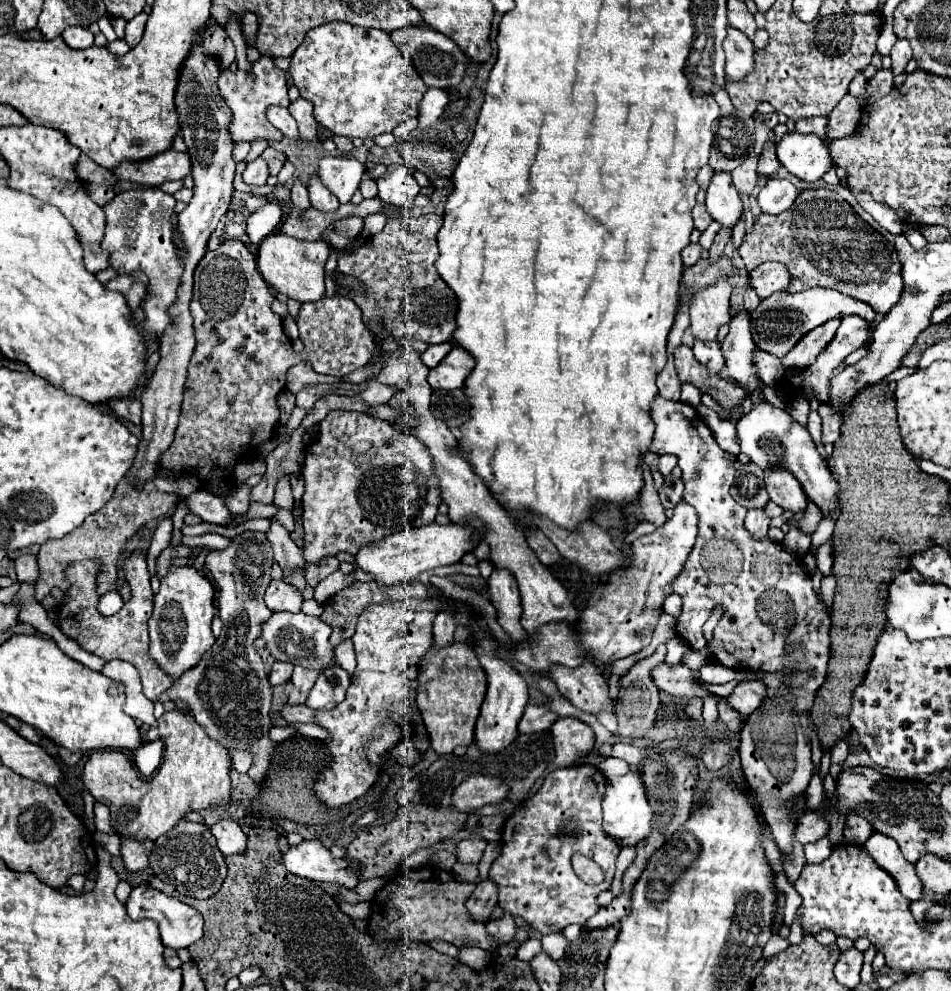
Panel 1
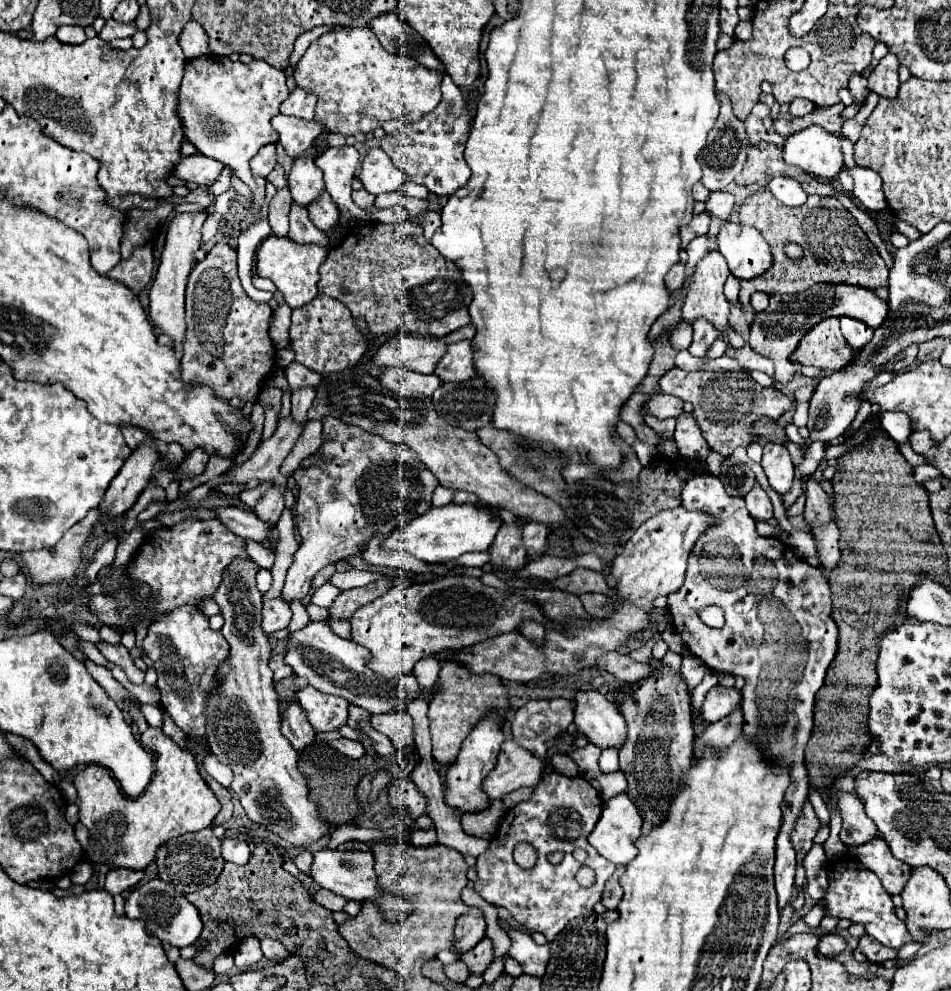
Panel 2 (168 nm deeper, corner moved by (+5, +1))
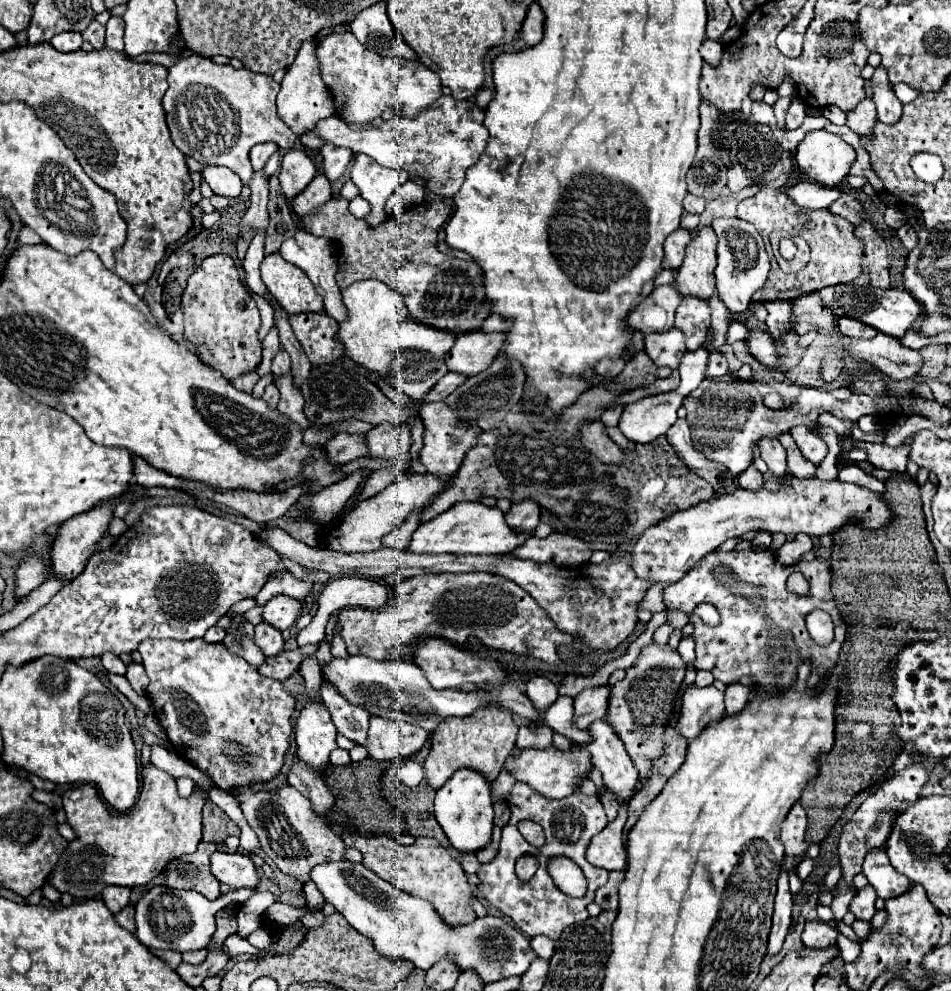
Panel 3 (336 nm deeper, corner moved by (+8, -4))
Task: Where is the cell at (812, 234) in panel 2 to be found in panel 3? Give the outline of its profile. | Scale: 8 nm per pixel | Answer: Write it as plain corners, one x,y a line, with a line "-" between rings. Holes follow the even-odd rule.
761,188
761,192
753,198
743,200
737,206
737,216
741,220
751,222
757,232
763,236
767,250
771,250
769,246
769,232
773,230
787,230
793,234
799,234
801,238
805,238
811,246
811,262
801,270
801,272
781,272
781,268
777,266
777,262
771,256
771,270
769,270
769,278
763,284
763,288
753,296
755,302
769,302
769,300
795,300
803,294
809,292
817,292
821,288
827,286
835,286
835,284
849,284
855,278
861,276
861,258
863,258
863,246
857,240
857,236
853,234
853,226
843,220
841,216
831,214
829,210
809,210
809,208
801,208
795,202
791,202
789,196
785,196
779,190
771,190
771,188

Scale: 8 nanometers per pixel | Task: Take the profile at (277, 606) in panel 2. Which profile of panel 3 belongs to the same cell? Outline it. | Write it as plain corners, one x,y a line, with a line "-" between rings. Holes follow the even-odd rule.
263,622
255,626
255,644
261,648
261,652
265,656
279,656
285,648
285,640
283,640
281,632

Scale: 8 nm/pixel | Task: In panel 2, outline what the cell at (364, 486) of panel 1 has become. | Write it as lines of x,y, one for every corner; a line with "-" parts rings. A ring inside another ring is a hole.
324,417
322,425
324,443
316,453
320,461
312,467
300,467
294,471
298,485
294,521
300,533
300,547
294,553
294,561
286,575
286,585
282,591
284,601
304,599
304,595
310,591
310,581
322,567
362,553
372,537
388,535
394,529
424,515
432,507
432,495
438,487
438,479
434,479
432,471
418,459
418,455
414,455
414,451
410,451
410,447
386,443
382,437
366,433
360,427
342,423
334,417

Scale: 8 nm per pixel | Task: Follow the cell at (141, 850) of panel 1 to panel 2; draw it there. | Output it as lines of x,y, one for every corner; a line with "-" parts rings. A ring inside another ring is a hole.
114,867
106,873
106,881
104,881
104,889
110,893
110,895
116,895
116,893
122,893
126,891
128,887
136,885
140,879
142,879
144,871
134,871
134,869
128,869
128,867

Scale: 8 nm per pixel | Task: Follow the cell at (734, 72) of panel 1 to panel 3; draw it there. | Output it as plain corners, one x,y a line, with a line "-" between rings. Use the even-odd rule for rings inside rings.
703,40
701,48
699,48
703,60
709,64
709,66
717,66
721,62
721,54
723,54
723,48
719,42
715,40

